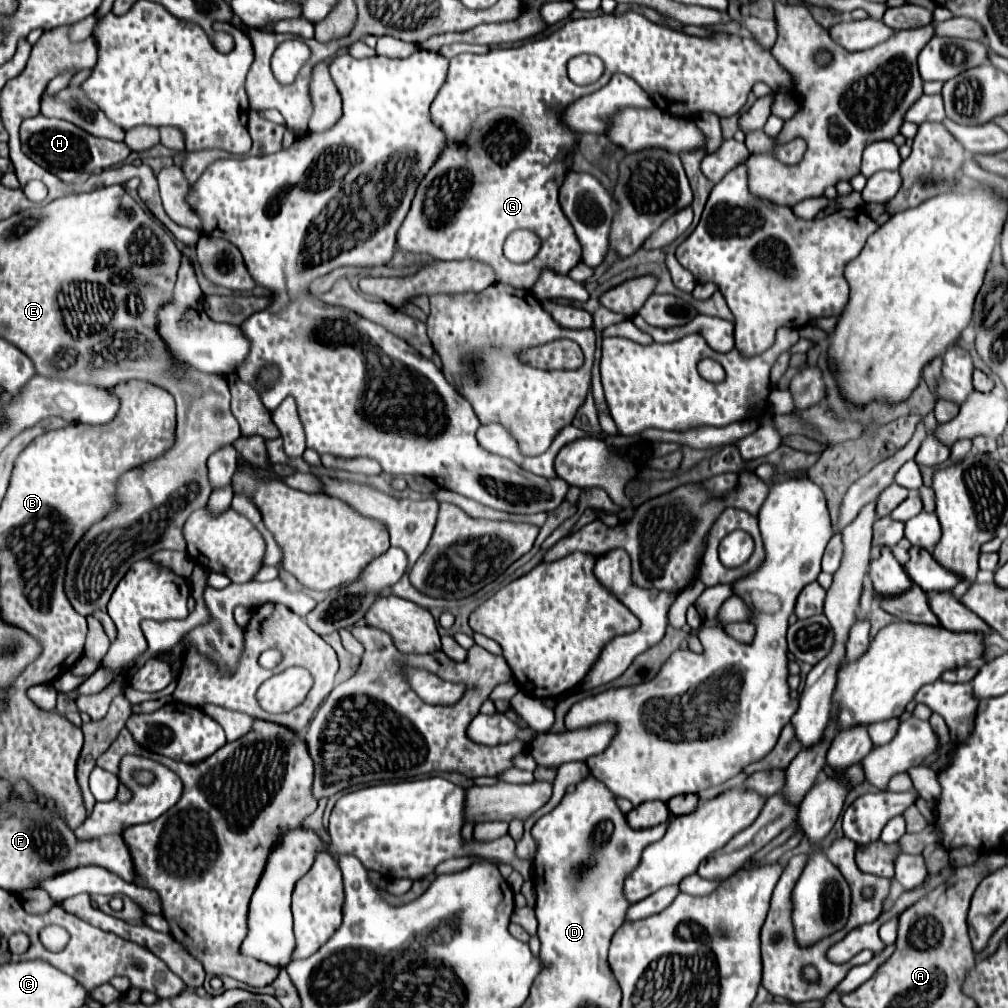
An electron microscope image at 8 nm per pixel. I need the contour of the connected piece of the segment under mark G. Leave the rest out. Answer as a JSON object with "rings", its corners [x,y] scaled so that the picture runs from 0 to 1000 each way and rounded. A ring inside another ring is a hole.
{"rings":[[[623,11],[619,15],[596,14],[591,17],[565,20],[556,31],[542,39],[526,41],[512,49],[488,49],[482,55],[458,53],[446,59],[442,80],[433,94],[427,114],[442,136],[444,144],[431,168],[415,184],[415,191],[409,205],[395,229],[395,245],[409,251],[423,251],[429,257],[474,257],[492,269],[492,279],[504,281],[514,287],[526,287],[538,269],[546,267],[554,273],[562,273],[577,257],[575,239],[556,207],[554,188],[560,180],[565,162],[565,150],[571,144],[571,134],[556,118],[556,108],[569,98],[589,92],[599,86],[607,72],[619,72],[627,76],[655,106],[667,114],[687,114],[706,110],[714,116],[730,114],[740,102],[748,82],[758,80],[768,90],[784,88],[786,76],[768,61],[764,51],[758,51],[748,39],[736,39],[732,35],[708,33],[708,37],[685,37],[675,31],[651,25],[641,17]],[[577,53],[587,53],[599,59],[599,74],[595,80],[573,86],[563,78],[562,63]],[[512,227],[526,227],[538,237],[536,251],[526,261],[508,261],[500,255],[498,243],[504,231]]]}

